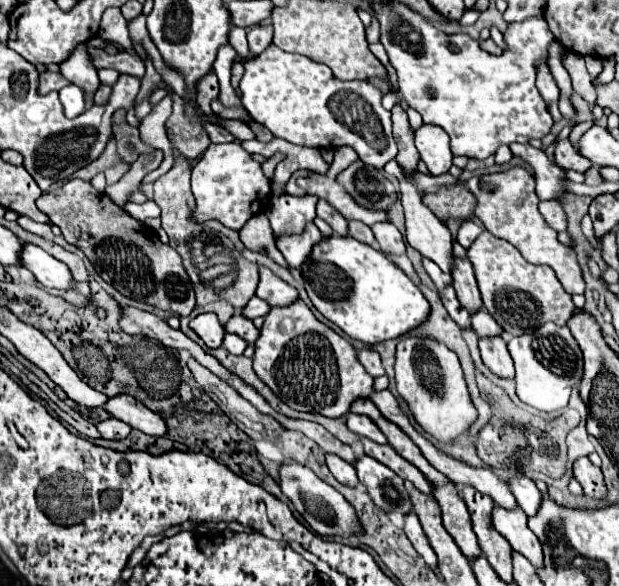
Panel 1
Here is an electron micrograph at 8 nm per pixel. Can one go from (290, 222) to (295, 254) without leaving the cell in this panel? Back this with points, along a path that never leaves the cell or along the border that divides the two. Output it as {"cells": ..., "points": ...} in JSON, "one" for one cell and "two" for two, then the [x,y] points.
{"cells":"two","points":[[274,240],[277,239],[277,237],[286,234],[301,234],[302,232],[304,232],[308,224],[313,223]]}

